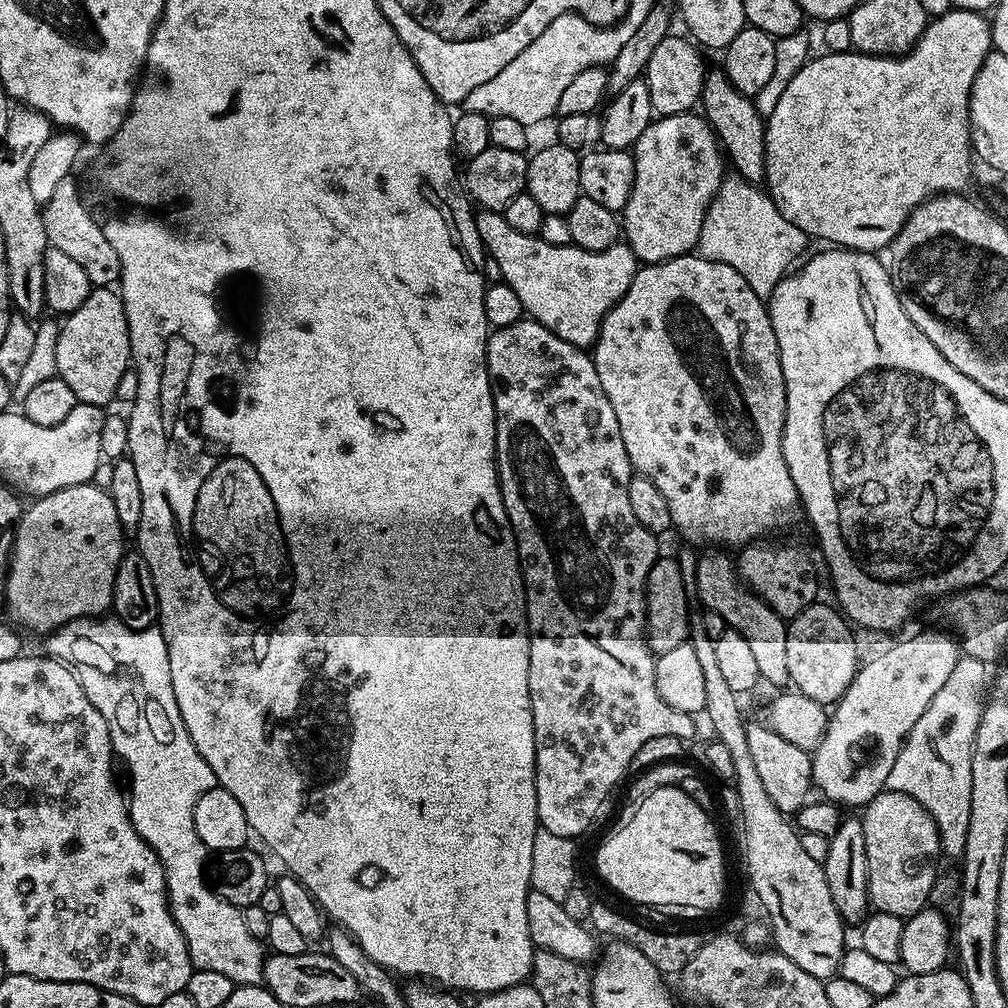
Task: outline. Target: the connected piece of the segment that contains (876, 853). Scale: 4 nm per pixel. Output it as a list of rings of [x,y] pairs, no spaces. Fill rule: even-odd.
[[[885,790],[863,805],[862,819],[871,907],[901,918],[921,912],[928,904],[928,895],[938,875],[936,859],[942,856],[940,832],[934,818],[914,798]]]

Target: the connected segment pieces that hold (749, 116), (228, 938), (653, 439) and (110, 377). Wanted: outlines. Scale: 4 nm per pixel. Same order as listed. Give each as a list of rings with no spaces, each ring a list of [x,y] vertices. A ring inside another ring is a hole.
[[[721,70],[707,71],[704,77],[703,94],[701,96],[701,109],[703,110],[705,119],[713,128],[713,132],[716,133],[717,139],[720,140],[721,145],[724,147],[725,153],[735,166],[733,168],[739,175],[743,176],[745,180],[751,180],[753,182],[760,182],[765,179],[765,119],[757,114],[755,103],[747,96],[741,95],[739,91],[731,82],[728,77]]]
[[[85,618],[63,624],[47,640],[47,655],[63,660],[78,677],[82,690],[86,690],[86,698],[90,698],[102,718],[106,718],[113,753],[119,763],[121,760],[128,767],[128,776],[132,779],[132,796],[130,792],[127,801],[128,814],[132,817],[134,830],[164,863],[168,908],[178,930],[182,930],[193,969],[214,970],[230,978],[234,986],[260,984],[264,978],[265,945],[256,940],[250,930],[246,930],[241,909],[218,898],[206,879],[206,849],[202,838],[198,838],[198,830],[194,830],[194,806],[203,792],[217,787],[216,775],[202,754],[198,754],[182,722],[182,714],[174,698],[164,635],[156,626],[134,630],[115,618]]]
[[[689,254],[687,256],[679,256],[673,260],[663,260],[660,264],[645,264],[643,266],[637,267],[636,277],[634,282],[630,282],[630,290],[626,290],[626,294],[622,294],[622,298],[617,302],[617,304],[611,308],[611,310],[606,314],[606,318],[602,322],[600,327],[600,333],[596,339],[594,345],[594,359],[596,362],[596,369],[598,370],[598,378],[602,381],[602,390],[606,390],[606,398],[610,398],[610,406],[614,406],[614,414],[618,417],[618,426],[622,430],[622,442],[626,445],[626,454],[630,458],[632,463],[633,473],[650,478],[650,482],[654,482],[654,486],[658,486],[658,491],[662,493],[662,498],[666,498],[666,506],[670,506],[670,518],[672,519],[672,528],[675,531],[680,531],[682,535],[685,536],[684,540],[687,541],[689,545],[699,546],[698,544],[712,544],[708,546],[722,546],[718,544],[725,544],[725,549],[731,550],[730,548],[739,549],[741,546],[751,545],[753,542],[759,541],[761,538],[767,534],[771,528],[776,528],[784,520],[784,515],[791,510],[792,507],[797,507],[798,497],[796,494],[796,487],[794,486],[794,478],[790,478],[790,470],[786,466],[786,458],[782,454],[782,434],[784,433],[784,415],[786,414],[786,390],[784,389],[784,375],[782,374],[782,366],[780,365],[780,357],[775,351],[769,350],[765,354],[764,360],[768,363],[768,404],[764,404],[760,408],[760,417],[757,418],[754,413],[748,409],[748,400],[744,396],[752,396],[756,392],[756,387],[760,384],[760,379],[764,376],[764,368],[760,364],[748,364],[744,365],[742,361],[736,360],[740,356],[740,351],[744,351],[746,355],[752,356],[756,352],[756,348],[760,348],[764,344],[763,336],[766,328],[766,304],[761,297],[754,294],[754,290],[750,290],[750,286],[746,282],[746,278],[742,278],[742,274],[738,274],[738,270],[734,270],[730,266],[726,266],[722,262],[714,262],[713,260],[707,260],[706,257],[699,254]],[[720,304],[728,304],[728,312],[720,312]],[[716,368],[725,368],[730,375],[733,376],[736,381],[731,384],[728,380],[719,380],[720,372]],[[757,424],[758,427],[764,428],[767,424],[772,424],[772,433],[769,436],[751,436],[752,427]]]
[[[115,287],[93,288],[92,293],[78,306],[78,310],[67,313],[60,324],[57,344],[57,370],[56,375],[70,390],[74,390],[77,401],[82,403],[94,403],[108,406],[116,396],[124,375],[129,375],[130,361],[132,359],[132,347],[130,346],[130,334],[126,326],[126,310]]]

